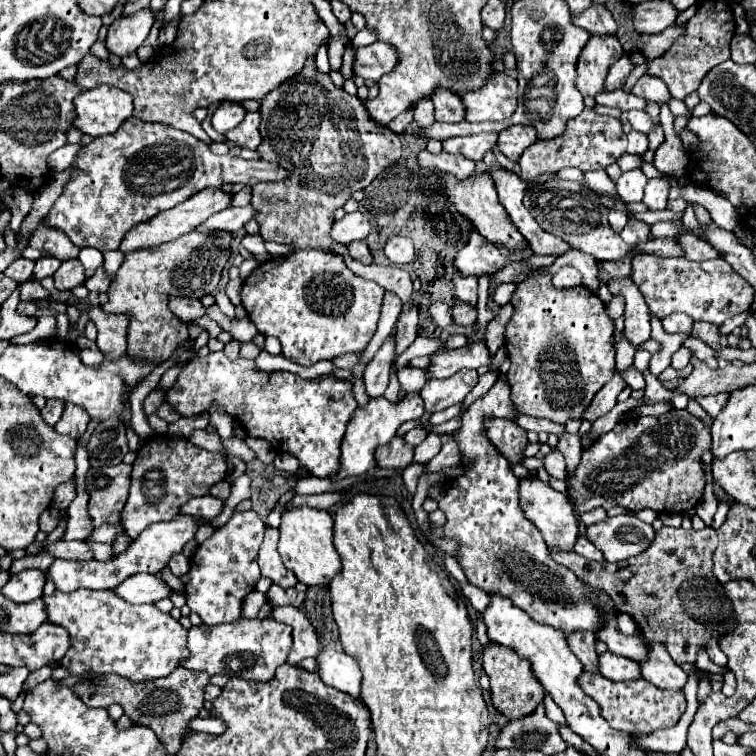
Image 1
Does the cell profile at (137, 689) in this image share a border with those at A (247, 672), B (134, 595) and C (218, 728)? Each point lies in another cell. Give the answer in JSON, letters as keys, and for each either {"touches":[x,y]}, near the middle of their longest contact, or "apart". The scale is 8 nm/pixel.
{"A":{"touches":[195,670]},"B":"apart","C":{"touches":[190,721]}}

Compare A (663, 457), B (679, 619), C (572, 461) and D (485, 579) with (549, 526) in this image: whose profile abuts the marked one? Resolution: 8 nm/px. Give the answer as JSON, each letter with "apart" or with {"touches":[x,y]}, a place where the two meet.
{"A":{"touches":[572,506]},"B":{"touches":[560,550]},"C":"apart","D":{"touches":[527,518]}}

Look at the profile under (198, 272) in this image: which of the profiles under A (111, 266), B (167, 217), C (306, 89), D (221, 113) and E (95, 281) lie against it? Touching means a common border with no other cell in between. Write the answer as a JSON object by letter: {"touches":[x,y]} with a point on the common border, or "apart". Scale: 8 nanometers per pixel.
{"A":{"touches":[119,267]},"B":{"touches":[161,243]},"C":"apart","D":"apart","E":{"touches":[109,285]}}

